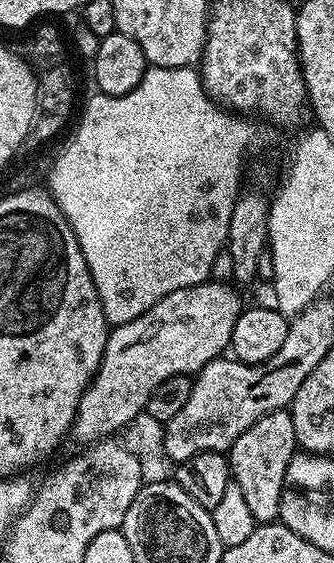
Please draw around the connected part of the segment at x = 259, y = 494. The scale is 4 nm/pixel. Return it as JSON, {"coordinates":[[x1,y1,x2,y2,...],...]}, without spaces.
{"coordinates":[[288,410,267,413,259,421,252,423,229,448,227,458,232,482,239,485,239,490,243,492,247,505,258,519,268,516,263,505,269,509,270,516,278,516,283,477,287,473,287,465,291,457,297,450,293,416]]}

